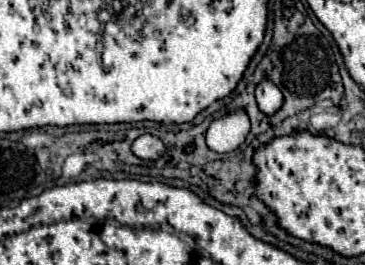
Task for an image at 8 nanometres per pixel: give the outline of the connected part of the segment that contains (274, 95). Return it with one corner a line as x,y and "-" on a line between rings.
266,77
266,79
260,81
258,87
256,87
256,101
258,101
258,107
260,107
266,115
272,115
274,111
280,109
284,97
282,97
280,89
278,89
274,83
270,83
270,79

